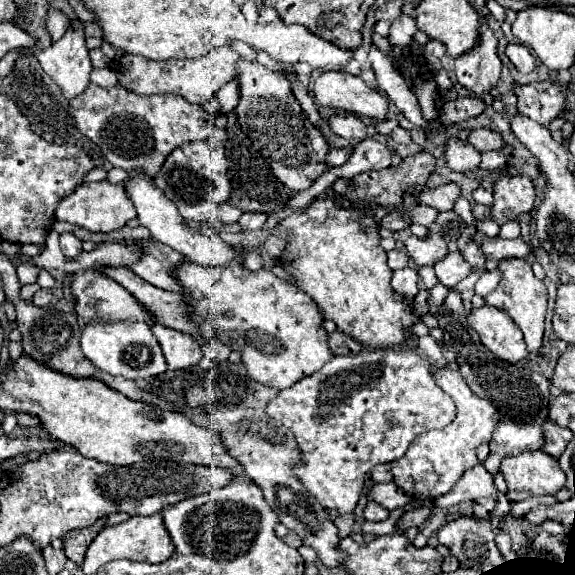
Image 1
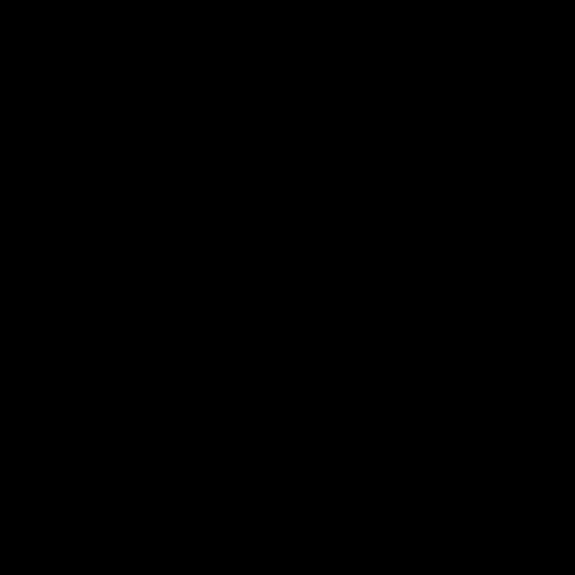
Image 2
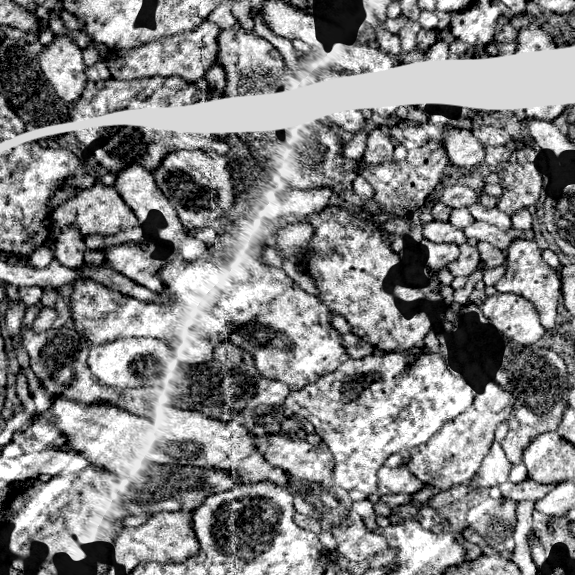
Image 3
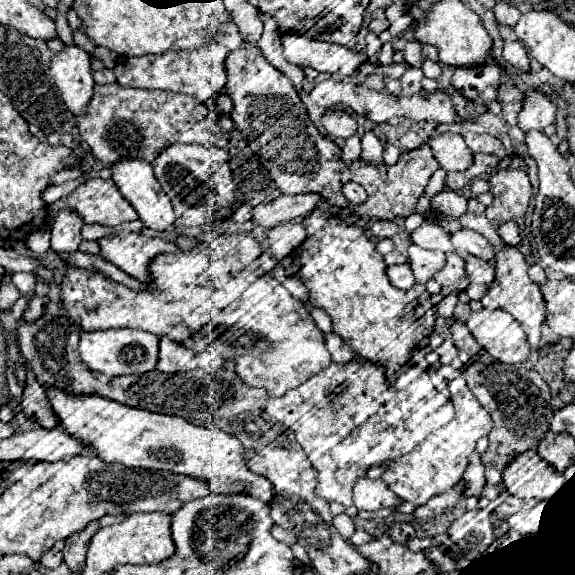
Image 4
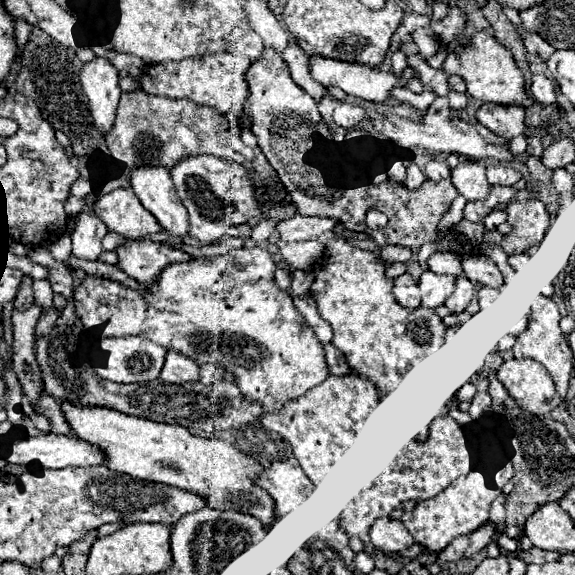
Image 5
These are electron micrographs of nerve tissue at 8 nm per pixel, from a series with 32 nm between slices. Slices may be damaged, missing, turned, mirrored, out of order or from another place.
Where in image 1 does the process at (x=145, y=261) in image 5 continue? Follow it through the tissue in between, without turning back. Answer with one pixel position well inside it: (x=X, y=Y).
(x=155, y=267)

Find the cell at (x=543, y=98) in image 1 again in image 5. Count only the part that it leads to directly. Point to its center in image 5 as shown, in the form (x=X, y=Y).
(x=561, y=154)

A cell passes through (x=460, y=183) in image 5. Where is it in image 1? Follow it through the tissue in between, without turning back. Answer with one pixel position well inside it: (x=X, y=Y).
(x=462, y=157)

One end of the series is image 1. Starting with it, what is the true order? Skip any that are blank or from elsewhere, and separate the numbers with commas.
1, 3, 4, 5

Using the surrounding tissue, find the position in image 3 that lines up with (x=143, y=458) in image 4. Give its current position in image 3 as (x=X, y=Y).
(x=160, y=455)

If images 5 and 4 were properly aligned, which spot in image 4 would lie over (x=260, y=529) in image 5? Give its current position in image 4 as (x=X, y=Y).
(x=263, y=515)

